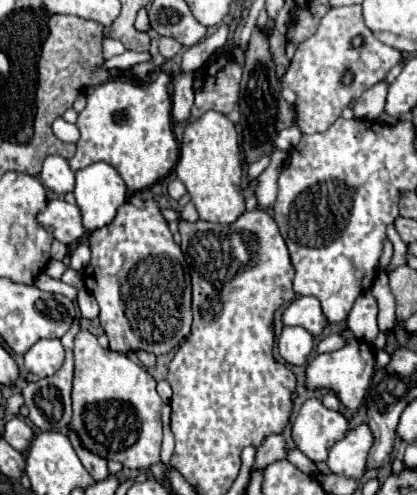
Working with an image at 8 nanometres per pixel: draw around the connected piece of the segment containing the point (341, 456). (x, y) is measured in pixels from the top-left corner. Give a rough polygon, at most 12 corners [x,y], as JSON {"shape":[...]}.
{"shape":[[369,424],[349,428],[329,448],[329,470],[363,478],[375,438]]}

